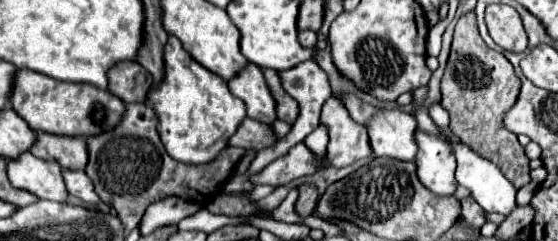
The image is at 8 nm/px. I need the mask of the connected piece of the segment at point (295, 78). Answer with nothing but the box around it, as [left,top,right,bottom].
[222,60,332,194]

